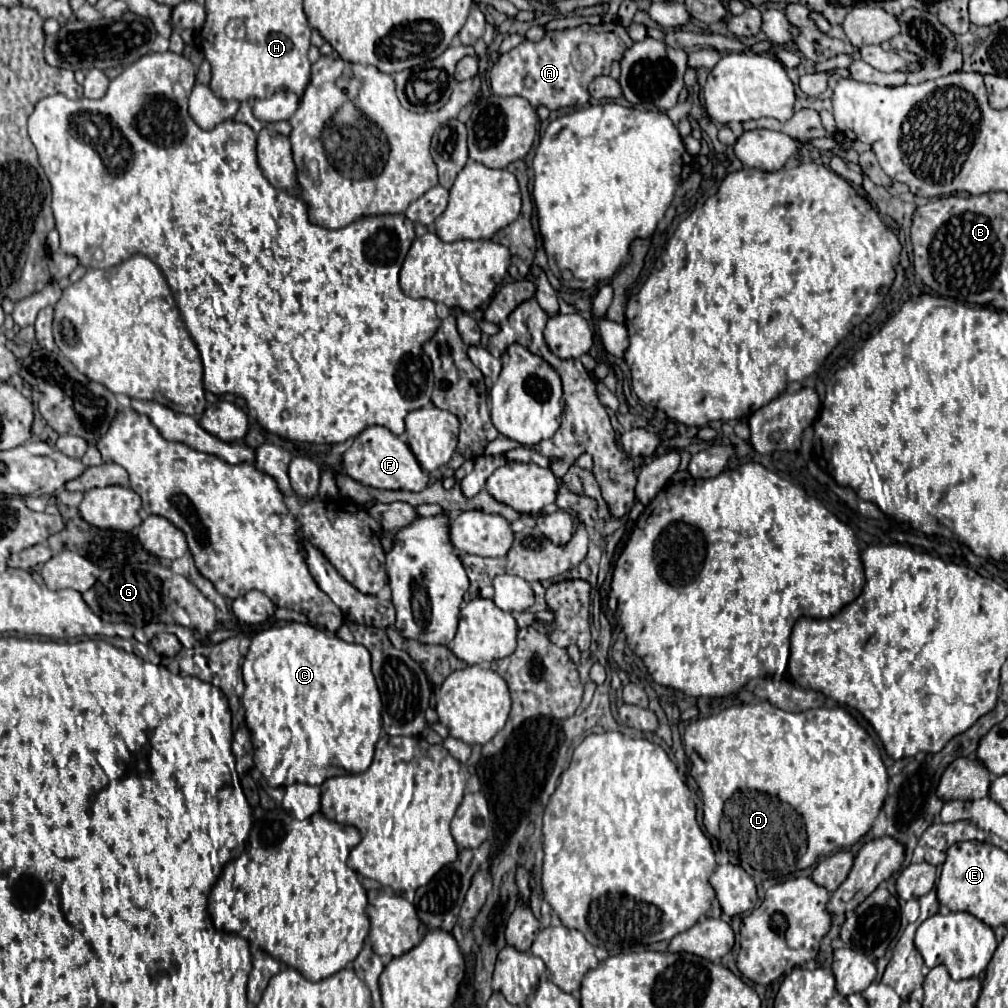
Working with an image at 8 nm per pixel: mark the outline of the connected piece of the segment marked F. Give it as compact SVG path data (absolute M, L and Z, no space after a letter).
M370 426L360 436L356 436L352 448L348 448L344 452L342 464L350 478L354 478L366 486L380 488L380 490L384 488L384 490L422 492L430 484L428 474L422 470L420 462L412 454L406 440L400 436L394 436L384 426Z

